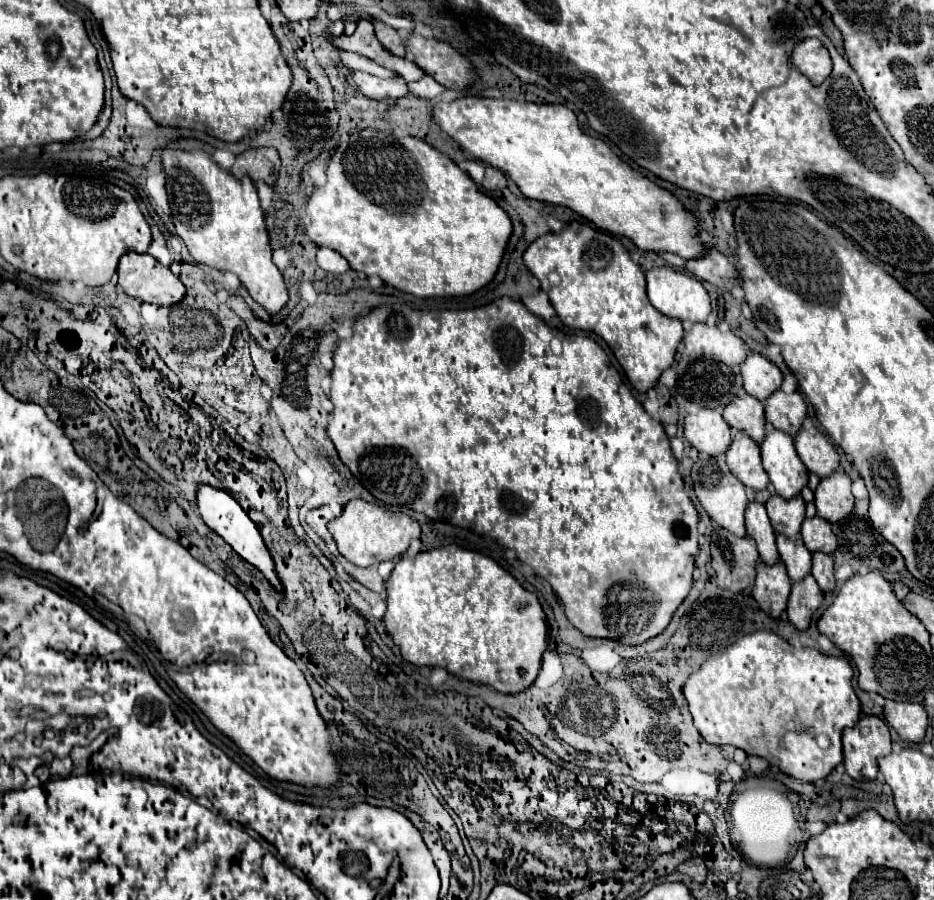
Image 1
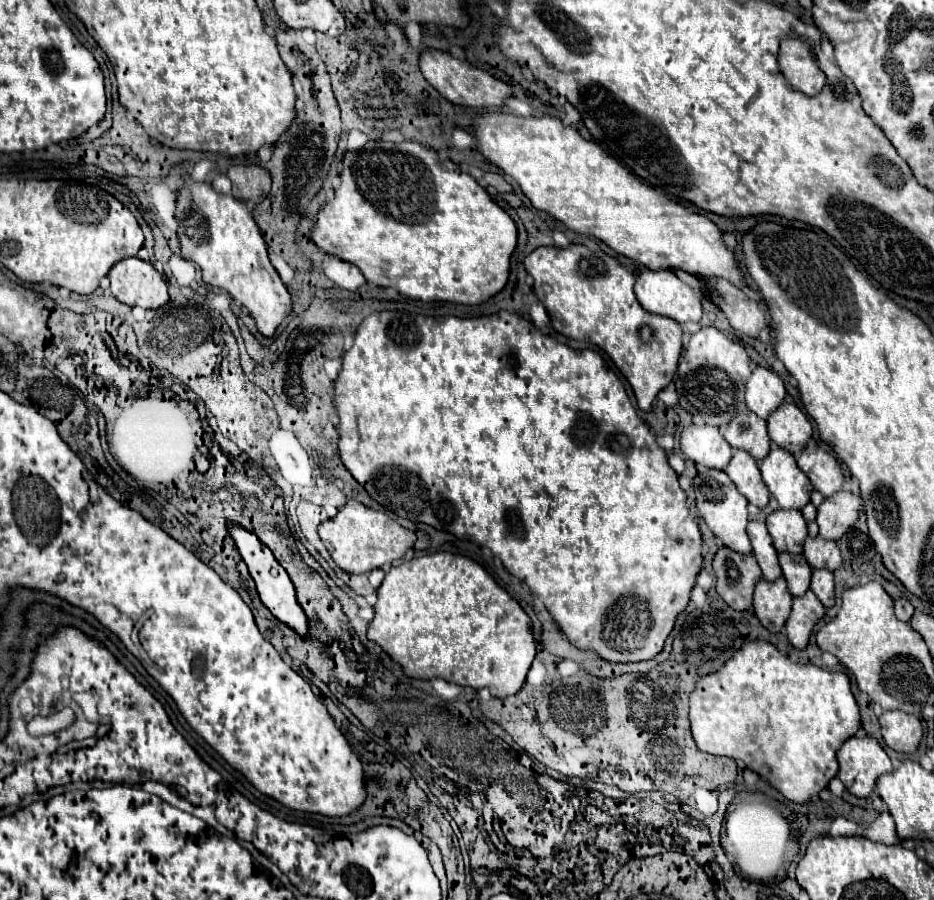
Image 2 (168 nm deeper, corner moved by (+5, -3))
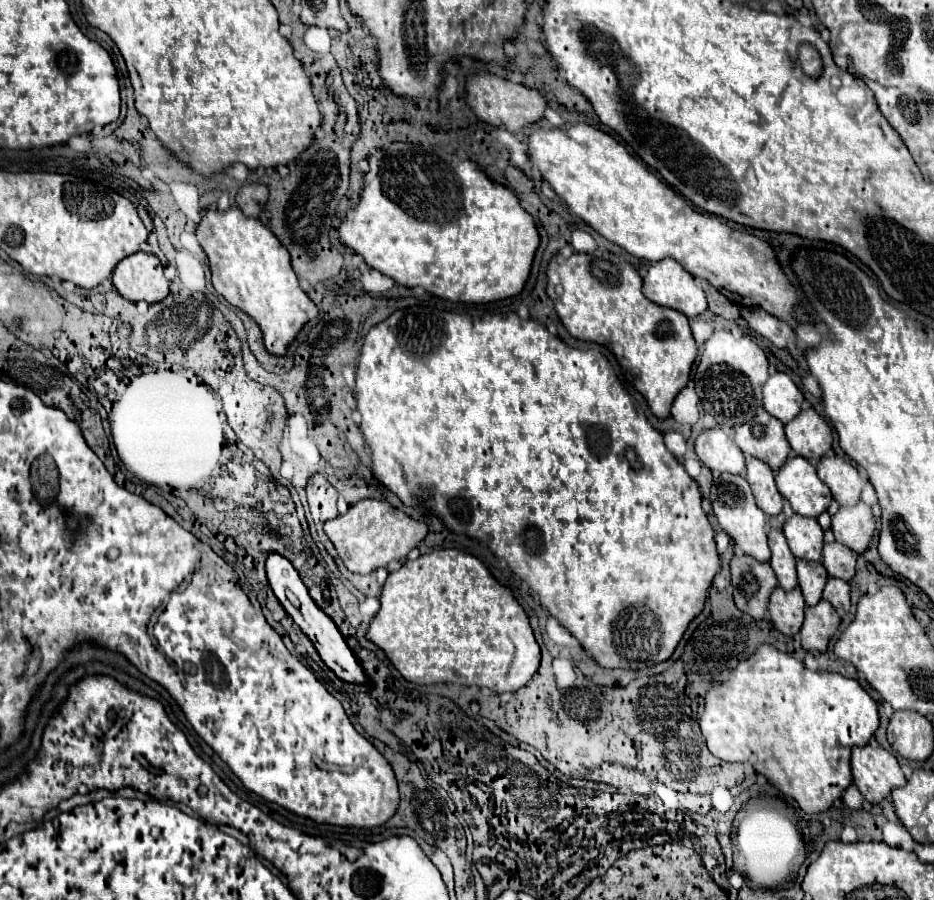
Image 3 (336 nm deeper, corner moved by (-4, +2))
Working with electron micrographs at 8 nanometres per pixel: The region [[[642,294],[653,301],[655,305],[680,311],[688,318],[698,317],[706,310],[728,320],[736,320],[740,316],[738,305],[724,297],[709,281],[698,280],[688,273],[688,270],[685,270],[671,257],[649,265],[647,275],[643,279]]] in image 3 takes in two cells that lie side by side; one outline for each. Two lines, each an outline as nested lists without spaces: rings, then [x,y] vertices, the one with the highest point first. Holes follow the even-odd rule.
[[[671,257],[649,265],[642,294],[655,305],[680,311],[688,318],[708,310],[706,294],[698,279]]]
[[[698,280],[698,282],[706,294],[709,311],[728,320],[736,320],[740,316],[738,305],[724,297],[709,281]]]

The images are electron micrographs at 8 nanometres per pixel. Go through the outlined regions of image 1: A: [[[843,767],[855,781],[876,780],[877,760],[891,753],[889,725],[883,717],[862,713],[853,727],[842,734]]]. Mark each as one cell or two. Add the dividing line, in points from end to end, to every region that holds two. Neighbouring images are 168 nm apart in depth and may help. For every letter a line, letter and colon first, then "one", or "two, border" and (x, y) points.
A: one

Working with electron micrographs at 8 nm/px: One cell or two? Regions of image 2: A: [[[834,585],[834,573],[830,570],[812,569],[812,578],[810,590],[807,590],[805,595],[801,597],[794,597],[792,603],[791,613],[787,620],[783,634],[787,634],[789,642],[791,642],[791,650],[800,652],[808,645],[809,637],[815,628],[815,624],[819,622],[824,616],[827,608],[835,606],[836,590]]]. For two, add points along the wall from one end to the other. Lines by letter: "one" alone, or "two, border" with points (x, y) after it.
A: two, border (810, 588), (817, 599), (825, 609)

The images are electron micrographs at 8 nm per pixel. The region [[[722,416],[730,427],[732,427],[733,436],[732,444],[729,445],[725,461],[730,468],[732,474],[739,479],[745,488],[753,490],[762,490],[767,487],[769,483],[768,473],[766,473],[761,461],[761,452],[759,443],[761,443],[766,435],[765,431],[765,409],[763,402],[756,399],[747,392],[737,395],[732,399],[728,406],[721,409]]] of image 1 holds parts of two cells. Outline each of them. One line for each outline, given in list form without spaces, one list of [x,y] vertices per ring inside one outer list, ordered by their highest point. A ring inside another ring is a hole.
[[[747,392],[737,395],[728,406],[721,409],[722,416],[732,430],[743,431],[754,441],[761,443],[766,435],[765,409],[763,402]]]
[[[735,430],[732,436],[732,444],[729,445],[725,461],[732,474],[739,479],[745,488],[762,490],[769,483],[761,461],[759,443],[743,431]]]

